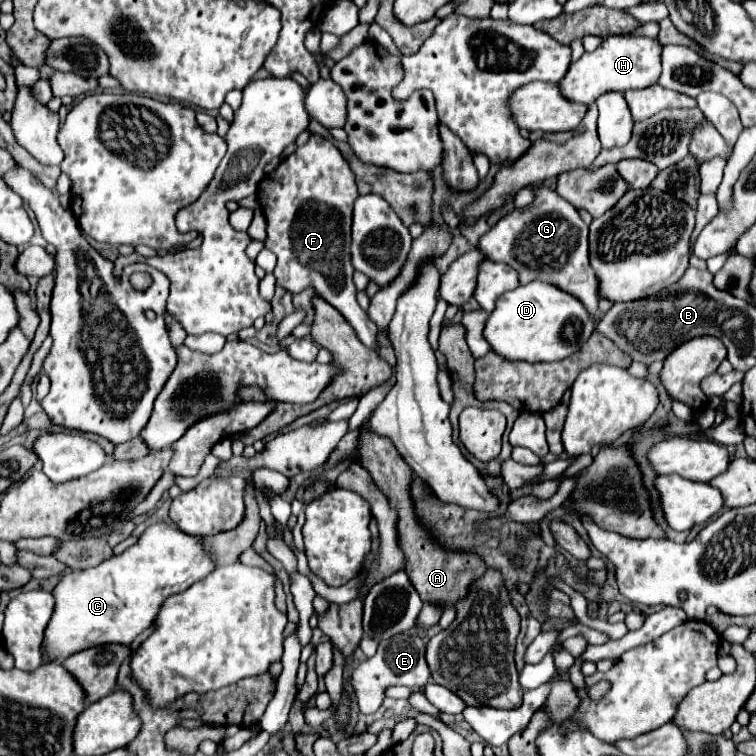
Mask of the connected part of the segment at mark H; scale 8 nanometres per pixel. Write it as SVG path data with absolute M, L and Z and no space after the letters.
M612 36L612 40L604 40L604 44L600 44L594 52L584 52L580 56L580 60L572 62L566 76L558 82L558 88L566 100L590 106L602 92L610 92L610 90L626 92L626 90L634 90L634 88L646 88L646 86L656 84L658 76L660 76L660 44L658 44L658 40L644 40L642 36Z

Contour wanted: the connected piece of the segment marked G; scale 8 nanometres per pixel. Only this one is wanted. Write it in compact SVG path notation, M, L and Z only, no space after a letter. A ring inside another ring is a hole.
M542 184L534 186L534 202L530 206L526 206L524 210L514 208L504 218L500 218L480 238L478 250L484 254L486 260L504 262L504 264L512 266L518 272L520 284L528 284L528 282L534 282L534 280L554 284L560 290L564 290L566 294L580 300L590 316L596 316L598 298L596 298L596 276L594 276L594 272L588 264L588 226L582 222L578 210L574 206L570 206L562 196L558 196L556 190L552 190L548 186L542 186Z

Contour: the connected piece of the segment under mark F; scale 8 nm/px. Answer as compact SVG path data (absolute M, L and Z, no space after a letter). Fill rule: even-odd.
M312 134L310 140L296 148L258 188L258 200L266 216L266 248L278 256L274 276L278 286L300 292L312 286L328 304L332 304L354 328L358 340L372 350L378 350L376 324L356 302L350 264L350 224L352 204L358 198L358 188L348 160L326 138Z

